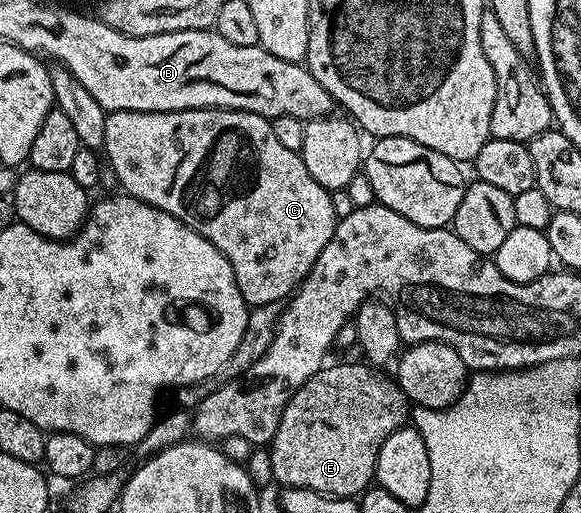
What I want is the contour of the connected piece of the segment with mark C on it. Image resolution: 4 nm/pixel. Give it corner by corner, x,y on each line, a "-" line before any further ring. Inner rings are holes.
202,107
192,111
113,111
108,114
105,121
105,141
102,150
105,152
106,162
107,159
111,162
111,171
115,174
116,181
123,186
120,188
126,194
177,217
186,227
191,227
197,233
201,233
201,237
205,237
229,260
233,265
233,277
237,281
237,289
241,289
241,297
251,307
264,307
270,303
278,304
286,300
303,282
309,269
313,269
317,257
321,257
321,249
329,245
329,237
333,237
335,232
337,220
333,213
331,192
317,181
313,181
313,173
305,169
305,161
300,152
285,149
285,145
277,141
271,128
271,120
263,115
213,107

